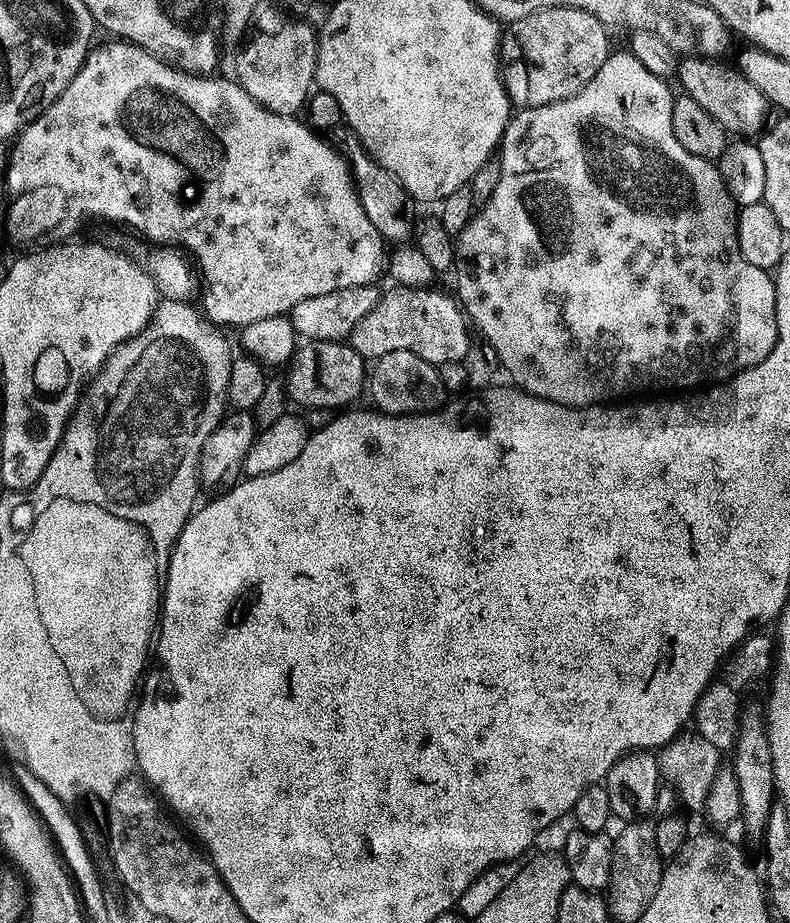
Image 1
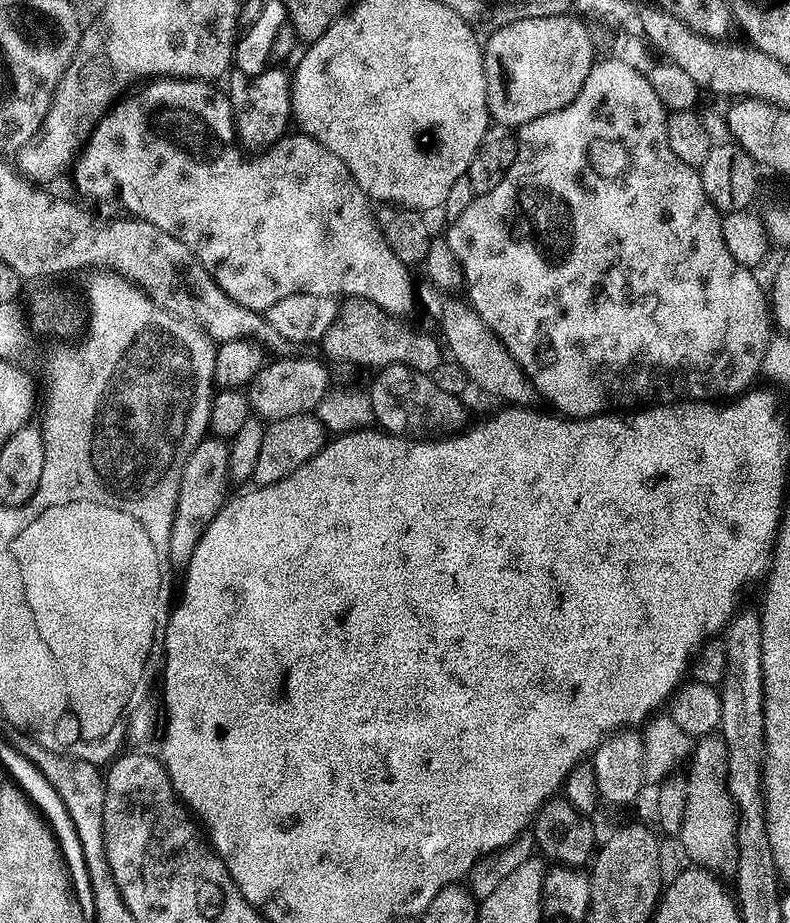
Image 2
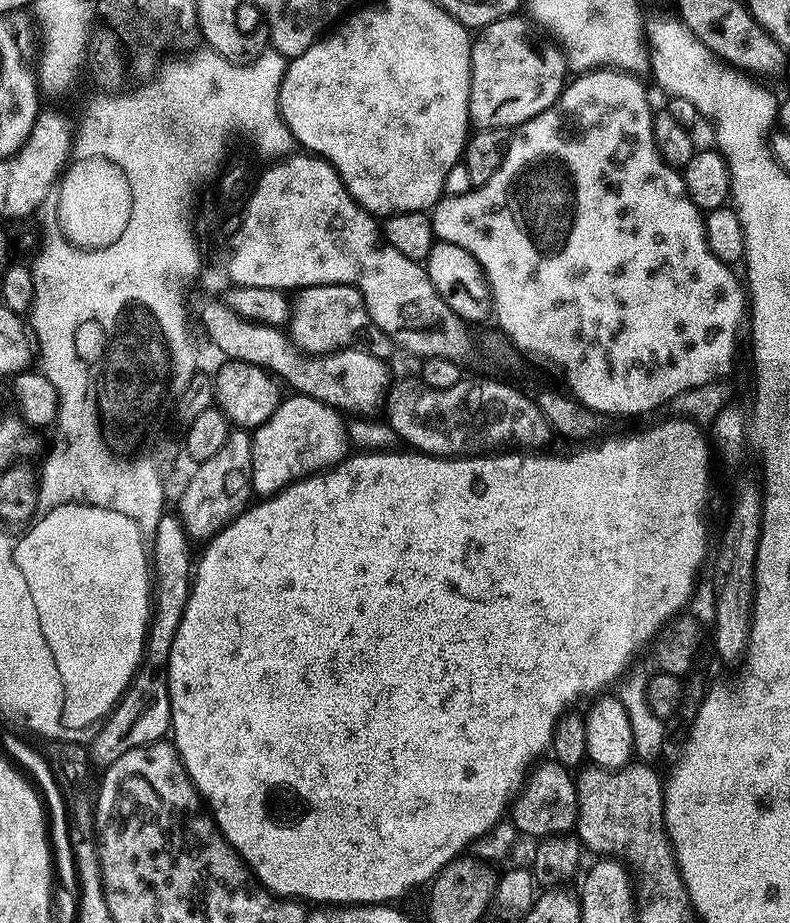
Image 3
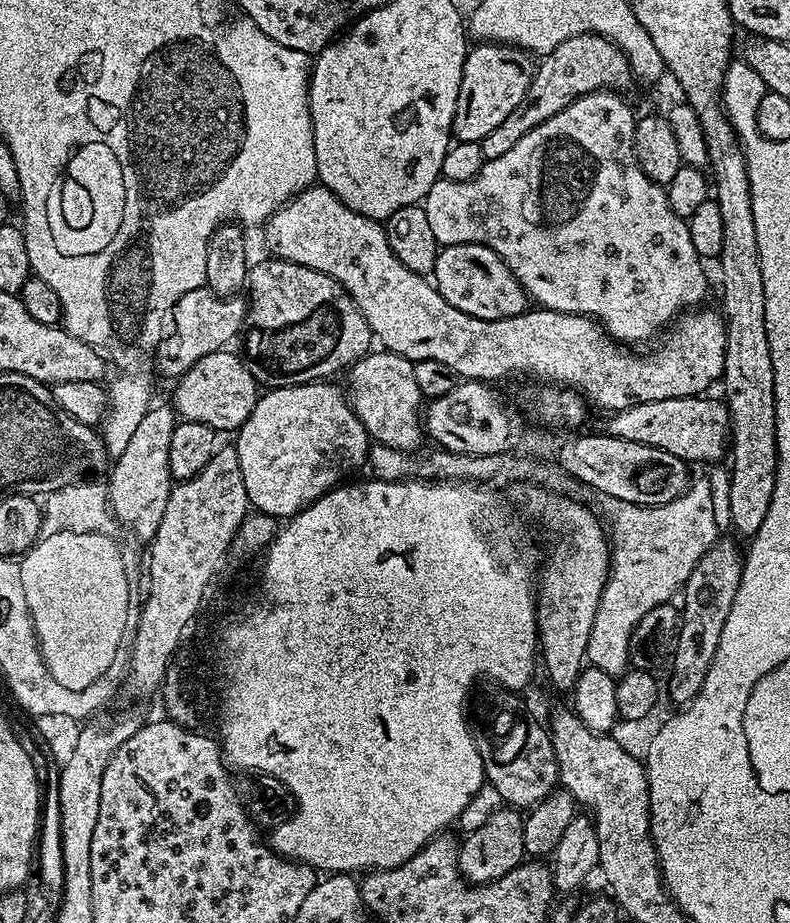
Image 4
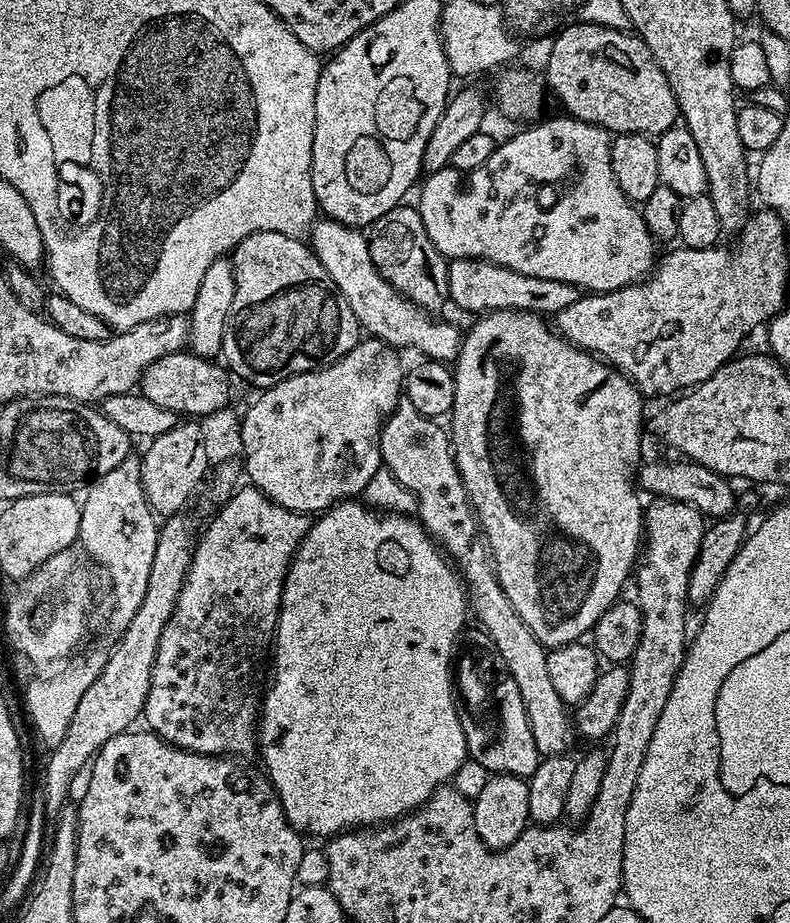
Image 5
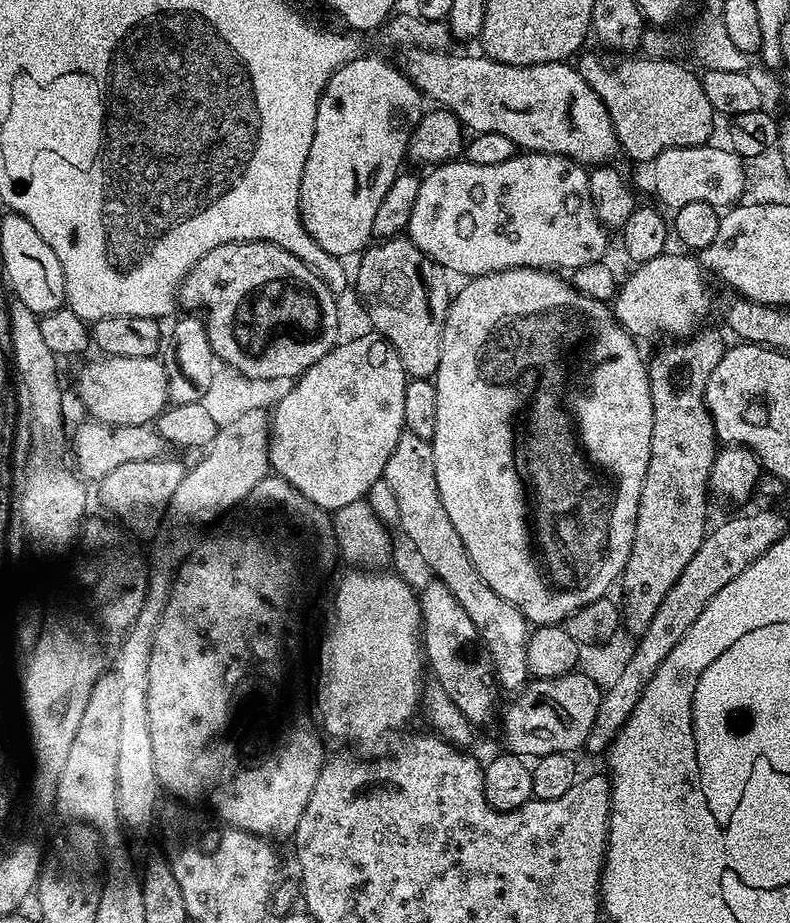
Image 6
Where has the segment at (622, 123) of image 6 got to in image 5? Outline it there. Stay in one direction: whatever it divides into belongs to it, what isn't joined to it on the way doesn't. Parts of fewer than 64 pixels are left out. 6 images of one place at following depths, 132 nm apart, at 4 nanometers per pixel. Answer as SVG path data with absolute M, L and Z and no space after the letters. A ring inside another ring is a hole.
M585 22L577 23L562 29L548 52L546 84L551 95L553 92L560 99L560 104L564 107L561 109L575 120L598 124L612 134L641 132L643 136L658 138L666 130L677 127L681 114L678 102L674 98L674 90L670 90L666 74L662 74L654 54L650 54L644 41L628 30L620 31Z

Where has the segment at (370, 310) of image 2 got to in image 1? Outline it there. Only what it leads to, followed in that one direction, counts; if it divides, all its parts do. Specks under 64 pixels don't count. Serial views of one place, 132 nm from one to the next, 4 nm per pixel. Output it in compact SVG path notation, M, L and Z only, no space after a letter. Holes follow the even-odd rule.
M400 286L397 292L385 291L375 306L353 326L350 345L359 356L375 358L393 350L410 350L433 366L451 360L463 361L470 349L465 315L451 295L427 292L424 286Z

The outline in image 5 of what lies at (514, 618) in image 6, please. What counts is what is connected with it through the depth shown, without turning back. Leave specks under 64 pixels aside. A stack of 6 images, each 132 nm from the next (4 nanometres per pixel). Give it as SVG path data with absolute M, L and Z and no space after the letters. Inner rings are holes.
M401 399L391 416L380 427L380 458L383 467L388 468L390 474L394 474L394 478L398 478L398 482L402 482L402 486L406 486L406 490L410 490L410 494L414 494L415 515L420 524L458 569L464 586L468 590L475 619L476 616L480 619L479 627L487 632L497 654L502 658L502 662L506 662L508 673L514 678L514 682L518 682L518 690L522 690L524 709L528 715L530 730L534 734L534 746L538 746L541 757L559 756L569 751L568 747L578 740L578 733L574 727L573 717L570 715L569 705L564 704L562 698L558 698L558 693L554 690L553 683L550 682L550 673L546 670L549 649L545 648L542 642L538 642L538 638L534 638L530 626L526 626L526 622L522 622L522 618L518 618L518 610L514 610L514 606L510 606L510 598L506 598L506 590L502 590L502 582L498 582L487 547L483 543L476 544L476 536L478 540L476 512L472 509L468 491L456 468L449 433L446 431L445 425L443 428L440 424L443 423L437 422L431 416L419 413L410 401Z

